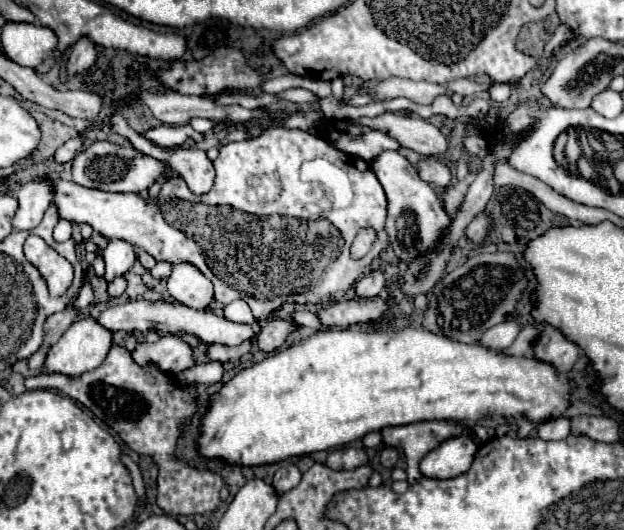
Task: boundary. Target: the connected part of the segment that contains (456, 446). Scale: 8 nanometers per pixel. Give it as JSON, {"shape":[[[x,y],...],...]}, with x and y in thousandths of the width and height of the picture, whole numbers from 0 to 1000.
{"shape":[[[753,823],[721,826],[676,864],[673,887],[683,902],[731,902],[753,883],[763,849]]]}

